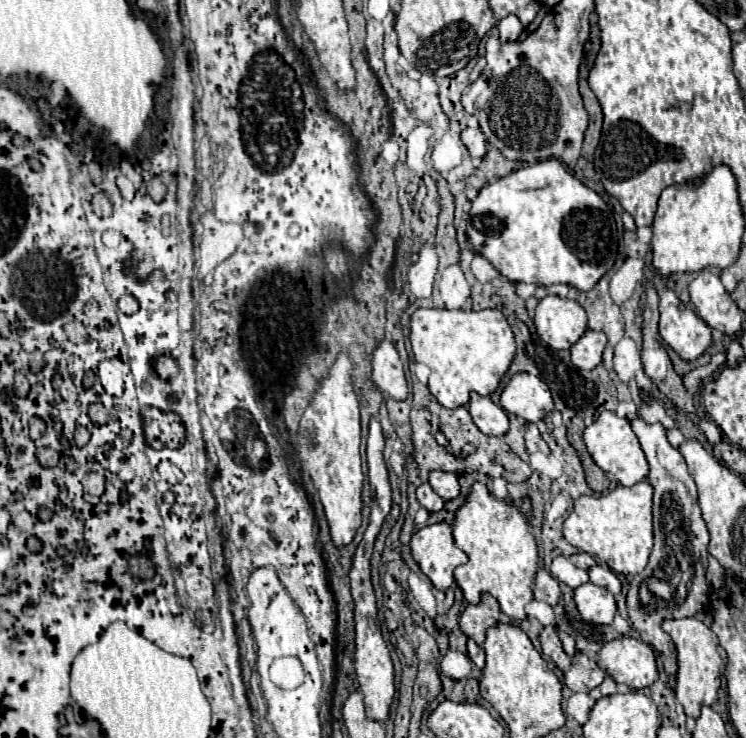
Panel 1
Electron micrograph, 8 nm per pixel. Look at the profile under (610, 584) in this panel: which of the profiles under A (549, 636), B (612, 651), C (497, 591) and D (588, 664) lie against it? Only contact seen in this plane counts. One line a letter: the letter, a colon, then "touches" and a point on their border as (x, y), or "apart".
A: apart
B: apart
C: apart
D: apart

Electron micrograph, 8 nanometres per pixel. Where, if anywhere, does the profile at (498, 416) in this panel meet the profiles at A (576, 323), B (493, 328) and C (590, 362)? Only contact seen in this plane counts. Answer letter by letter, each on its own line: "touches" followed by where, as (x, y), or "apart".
A: apart
B: touches (478, 394)
C: apart

